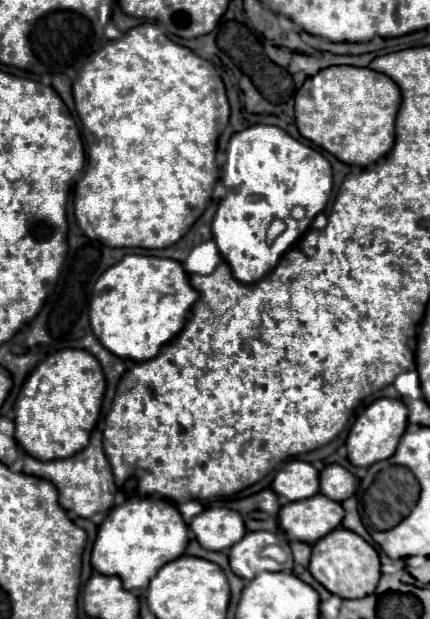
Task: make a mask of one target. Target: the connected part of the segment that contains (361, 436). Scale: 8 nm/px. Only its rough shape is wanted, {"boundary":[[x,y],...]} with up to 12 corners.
{"boundary":[[377,399],[353,423],[349,461],[369,467],[395,453],[407,427],[399,399]]}

